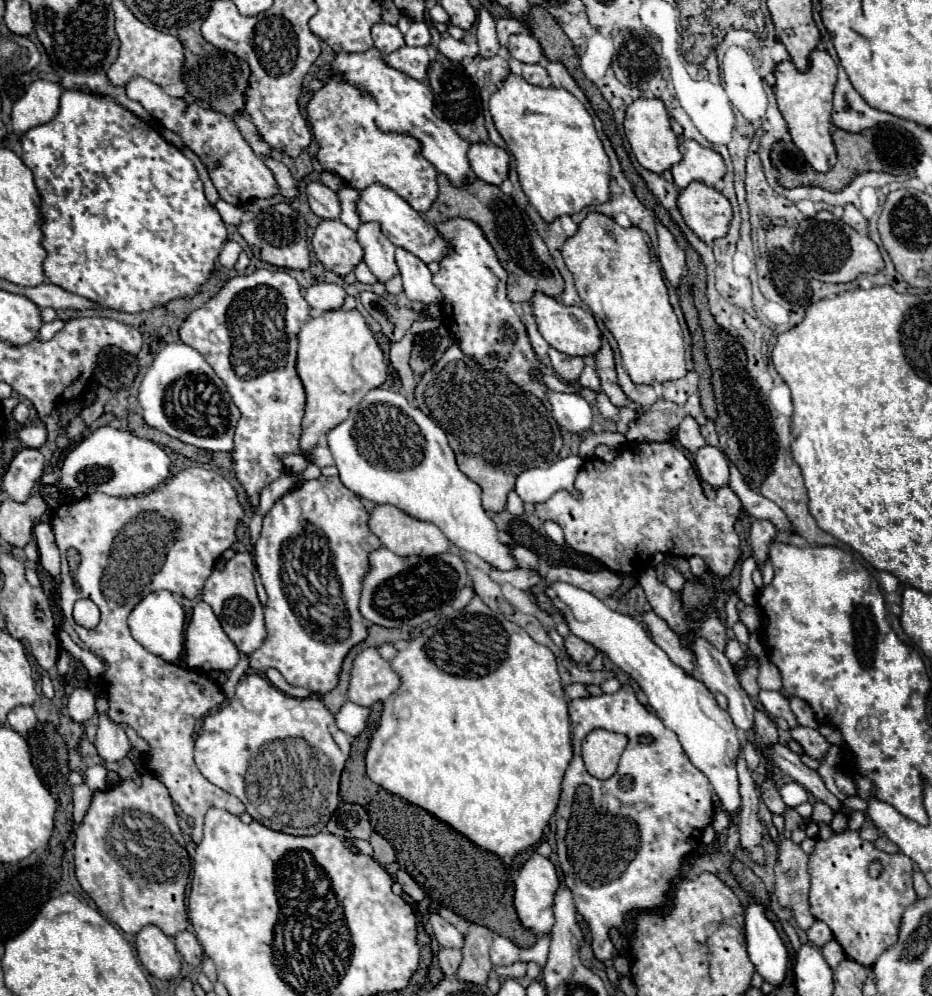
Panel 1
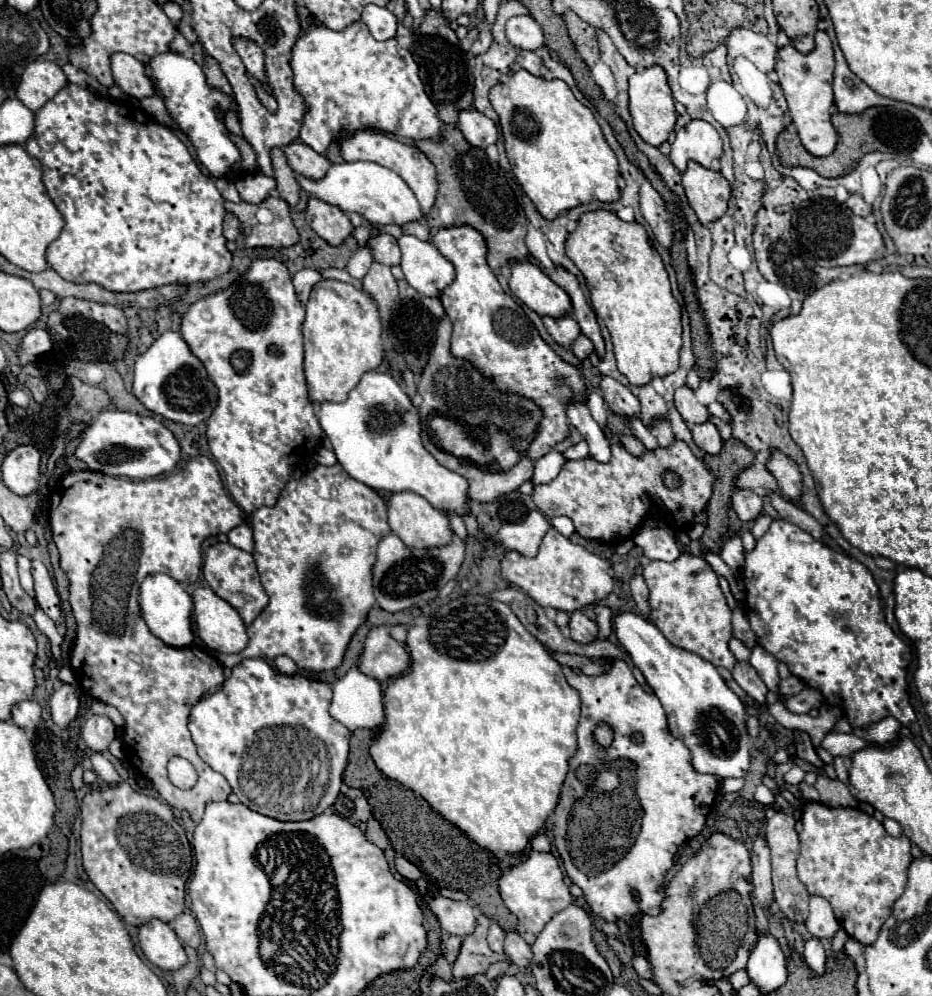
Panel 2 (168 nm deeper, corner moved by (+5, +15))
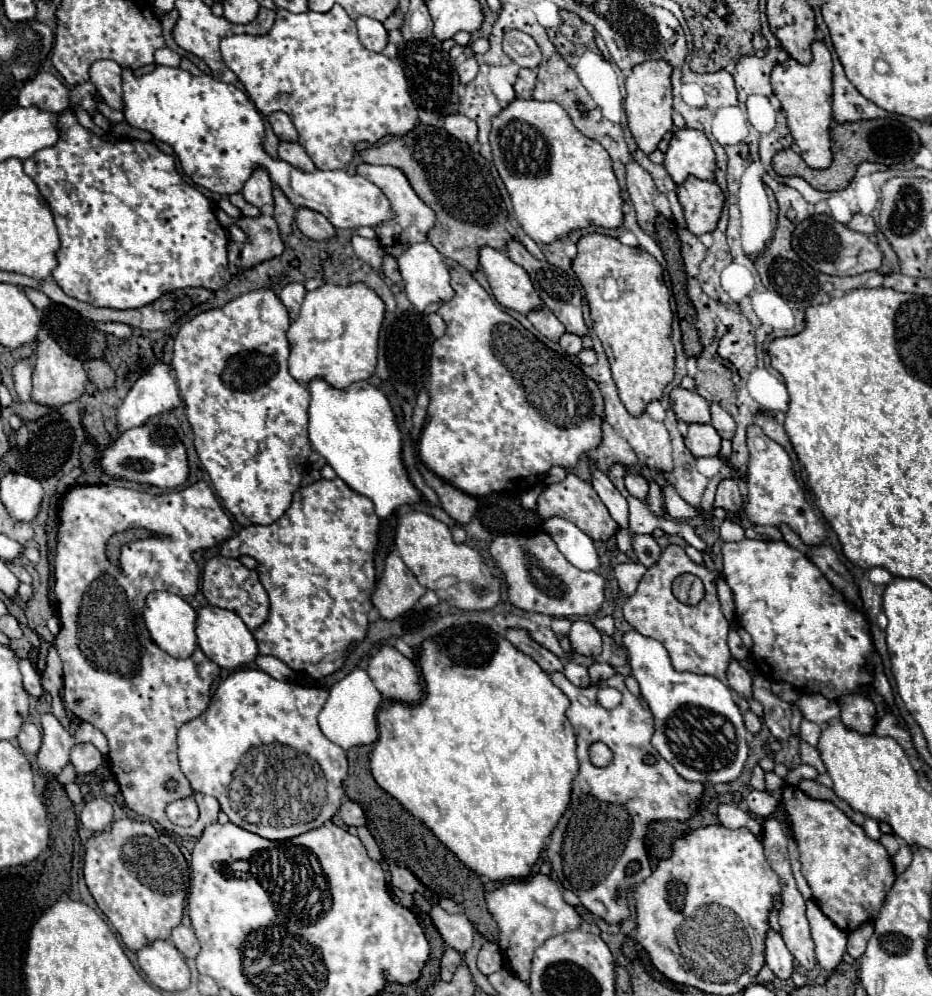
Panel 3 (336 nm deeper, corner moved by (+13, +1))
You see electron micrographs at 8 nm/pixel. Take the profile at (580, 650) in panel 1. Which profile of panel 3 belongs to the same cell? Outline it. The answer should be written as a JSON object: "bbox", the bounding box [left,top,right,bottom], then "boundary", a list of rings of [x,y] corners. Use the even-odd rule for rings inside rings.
{"bbox":[569,619,603,657],"boundary":[[[583,619],[573,621],[569,641],[571,641],[571,647],[575,653],[589,655],[589,657],[597,657],[601,653],[601,645],[603,645],[601,633],[595,629],[595,625],[591,621],[583,621]]]}

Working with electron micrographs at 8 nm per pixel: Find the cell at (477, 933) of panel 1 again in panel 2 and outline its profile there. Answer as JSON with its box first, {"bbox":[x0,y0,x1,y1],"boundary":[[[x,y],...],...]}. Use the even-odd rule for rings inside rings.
{"bbox":[453,917,499,977],"boundary":[[[479,917],[475,931],[463,937],[459,957],[453,963],[453,977],[473,977],[485,973],[491,963],[499,961],[499,955],[493,953],[487,945],[487,929],[489,929],[489,919]]]}

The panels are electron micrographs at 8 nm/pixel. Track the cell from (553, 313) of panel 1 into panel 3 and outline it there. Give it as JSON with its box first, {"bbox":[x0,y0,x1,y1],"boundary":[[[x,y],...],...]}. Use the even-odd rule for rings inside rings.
{"bbox":[479,247,543,315],"boundary":[[[493,247],[479,249],[479,265],[487,275],[495,299],[509,309],[515,309],[523,315],[535,307],[543,307],[539,295],[535,295],[533,283],[527,271],[513,263],[505,251]]]}

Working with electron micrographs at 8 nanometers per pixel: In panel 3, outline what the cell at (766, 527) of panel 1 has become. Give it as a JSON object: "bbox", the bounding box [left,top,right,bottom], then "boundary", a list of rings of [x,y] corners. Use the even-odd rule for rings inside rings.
{"bbox":[705,477,743,521],"boundary":[[[733,477],[729,479],[723,479],[717,487],[717,495],[715,495],[715,501],[713,509],[706,514],[705,519],[707,521],[711,519],[714,509],[718,507],[723,507],[727,509],[729,513],[739,513],[743,503],[741,503],[741,491],[739,491],[739,485]]]}

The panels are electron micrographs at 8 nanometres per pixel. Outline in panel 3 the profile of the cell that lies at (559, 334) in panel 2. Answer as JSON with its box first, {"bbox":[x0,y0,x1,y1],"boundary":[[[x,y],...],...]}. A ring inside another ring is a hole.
{"bbox":[527,307,565,341],"boundary":[[[543,307],[539,311],[529,311],[527,319],[533,323],[533,327],[539,333],[543,333],[545,337],[549,337],[553,341],[559,341],[559,335],[563,335],[563,331],[565,331],[565,327],[559,323],[559,319],[555,319],[553,311],[547,307]]]}

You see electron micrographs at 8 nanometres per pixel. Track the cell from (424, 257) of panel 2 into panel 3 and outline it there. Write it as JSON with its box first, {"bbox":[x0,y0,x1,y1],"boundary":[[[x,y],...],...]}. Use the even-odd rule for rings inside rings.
{"bbox":[399,243,455,313],"boundary":[[[415,243],[411,245],[399,259],[399,271],[403,275],[403,283],[405,283],[405,295],[409,297],[409,301],[413,303],[413,307],[419,313],[435,313],[445,301],[453,299],[455,291],[449,283],[449,269],[443,263],[441,253],[429,243]]]}

